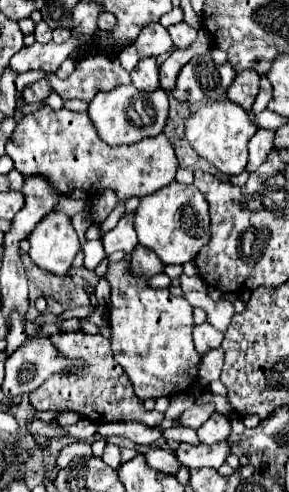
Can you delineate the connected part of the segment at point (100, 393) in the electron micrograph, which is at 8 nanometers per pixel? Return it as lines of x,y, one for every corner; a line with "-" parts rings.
82,330
80,332
58,332
58,334
52,334
50,338
62,356
80,358
86,366
82,366
80,370
72,370
68,374
54,374
38,390
34,390
30,394
30,404
36,410
54,410
54,412
74,410
80,416
96,424
134,420
146,426
154,426
164,420
164,414
160,414
158,410
148,412
142,406
142,400
136,398
132,382
128,380
124,370
114,362
108,338
102,338
100,334
92,336

